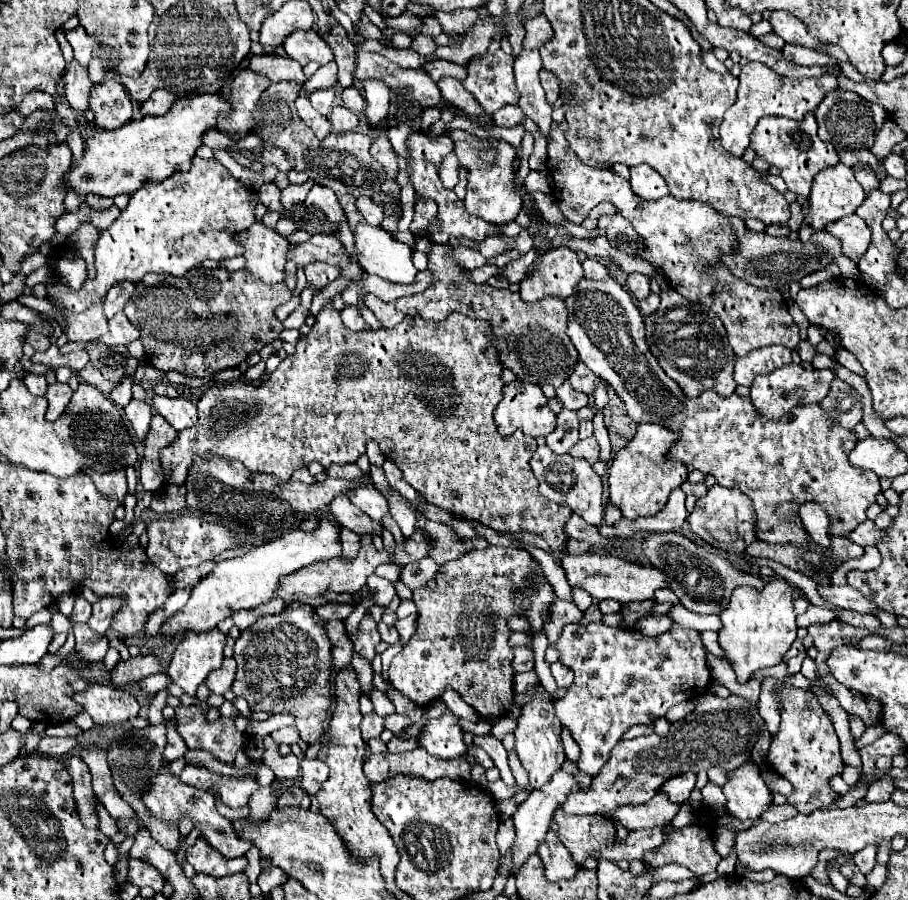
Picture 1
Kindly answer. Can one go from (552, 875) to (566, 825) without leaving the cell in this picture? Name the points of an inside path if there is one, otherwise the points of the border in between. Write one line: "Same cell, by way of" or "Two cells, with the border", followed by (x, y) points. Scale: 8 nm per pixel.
Two cells, with the border (552, 823), (556, 824), (557, 838), (567, 847), (574, 861), (580, 865)

